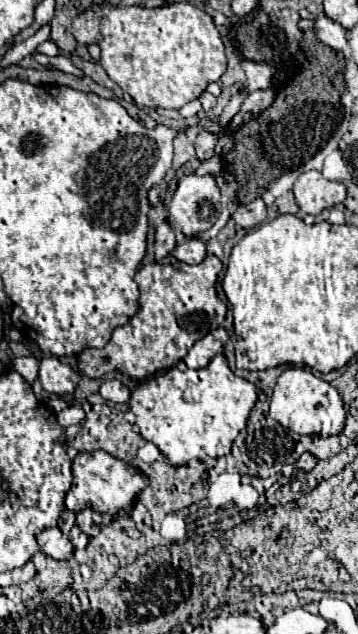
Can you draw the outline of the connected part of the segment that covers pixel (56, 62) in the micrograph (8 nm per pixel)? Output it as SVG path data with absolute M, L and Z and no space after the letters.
M33 53L33 57L35 57L37 63L41 63L41 65L47 67L47 69L59 69L59 71L63 71L63 73L71 73L71 75L83 77L83 71L77 69L77 67L75 67L67 57L63 57L63 55L59 55L59 57L47 57L47 55L41 55L41 53Z

